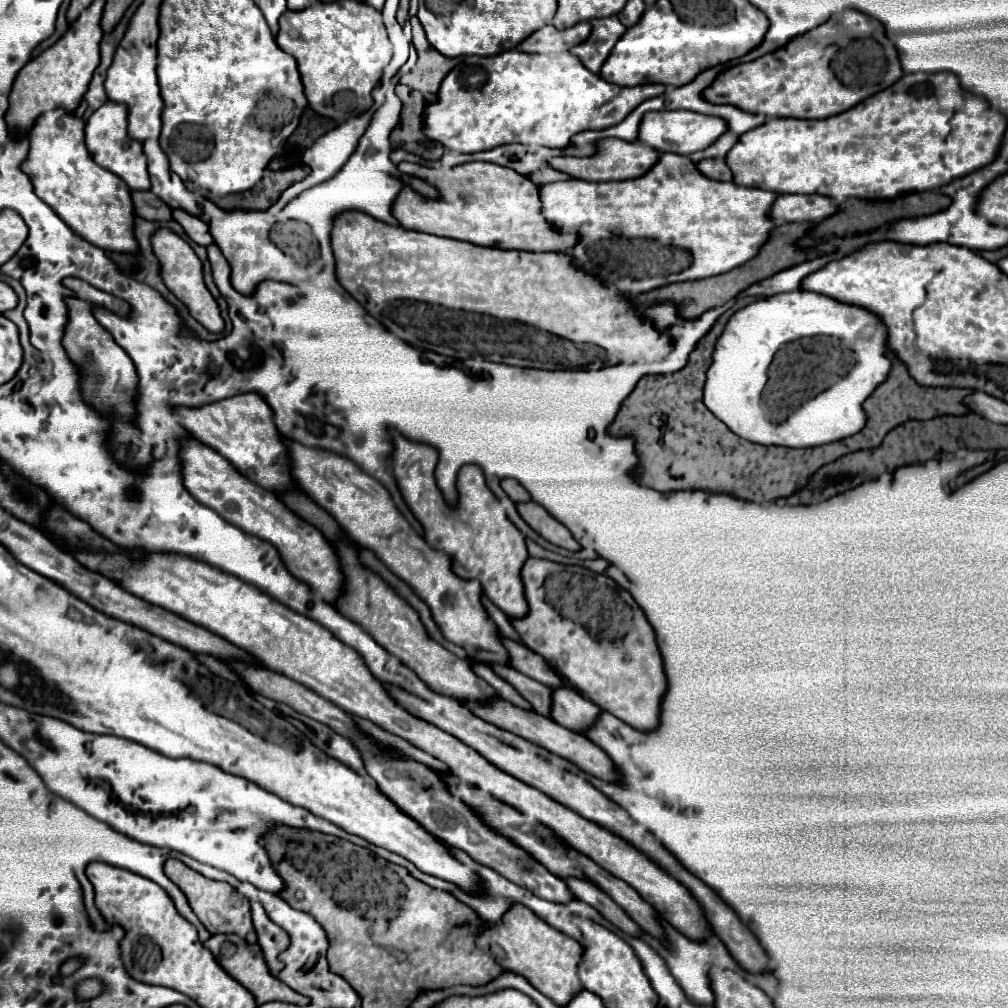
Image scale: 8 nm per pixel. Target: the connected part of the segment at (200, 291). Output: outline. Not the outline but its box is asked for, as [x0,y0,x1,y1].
[152,228,224,334]

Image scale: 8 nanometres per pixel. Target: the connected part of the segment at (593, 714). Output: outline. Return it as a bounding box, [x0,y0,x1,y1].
[552,686,602,734]

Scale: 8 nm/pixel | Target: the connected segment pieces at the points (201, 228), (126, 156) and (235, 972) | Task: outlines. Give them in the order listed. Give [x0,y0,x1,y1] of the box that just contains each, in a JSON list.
[[172,210,214,246],[86,102,150,192],[206,934,310,1006]]

